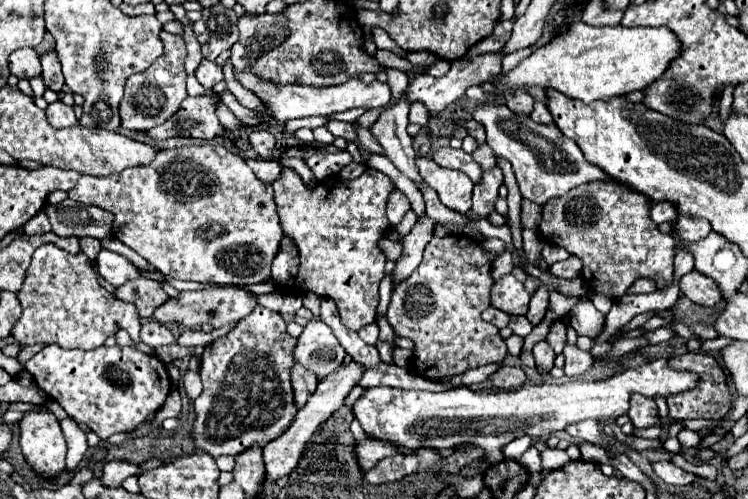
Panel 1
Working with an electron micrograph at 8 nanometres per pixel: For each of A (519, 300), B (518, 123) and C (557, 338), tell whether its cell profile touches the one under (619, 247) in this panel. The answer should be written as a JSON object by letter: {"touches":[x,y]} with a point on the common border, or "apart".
{"A":"apart","B":{"touches":[575,186]},"C":"apart"}

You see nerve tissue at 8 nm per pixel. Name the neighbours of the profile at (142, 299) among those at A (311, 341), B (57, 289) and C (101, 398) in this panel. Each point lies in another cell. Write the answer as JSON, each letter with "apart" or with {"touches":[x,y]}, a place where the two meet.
{"A":"apart","B":{"touches":[129,302]},"C":"apart"}

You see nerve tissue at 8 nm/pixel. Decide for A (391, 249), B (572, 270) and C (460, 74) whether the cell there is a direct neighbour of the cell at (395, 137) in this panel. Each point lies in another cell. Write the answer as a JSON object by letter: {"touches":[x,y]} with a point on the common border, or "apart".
{"A":"apart","B":"apart","C":{"touches":[404,100]}}

